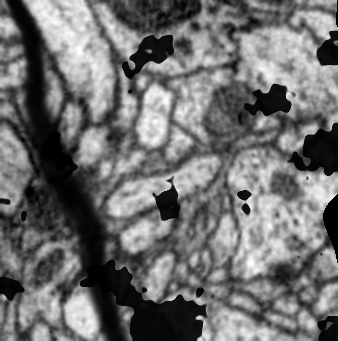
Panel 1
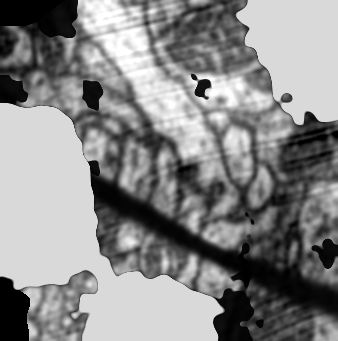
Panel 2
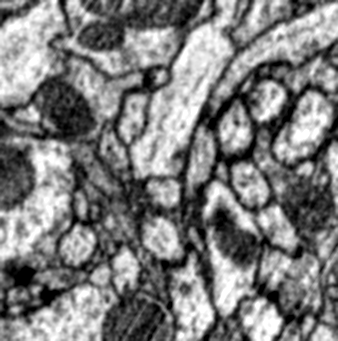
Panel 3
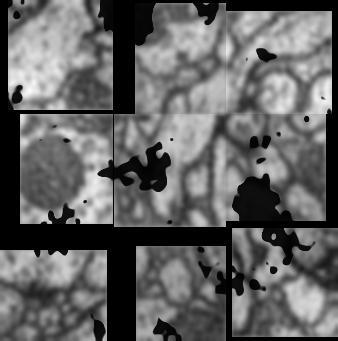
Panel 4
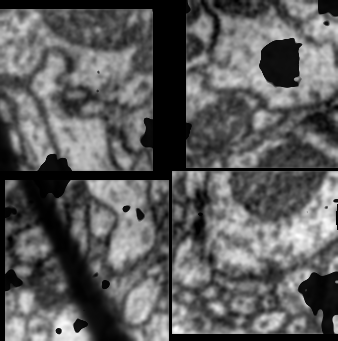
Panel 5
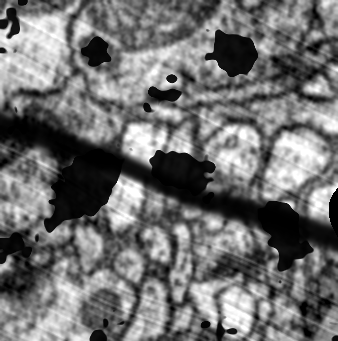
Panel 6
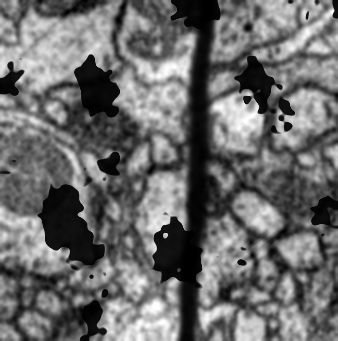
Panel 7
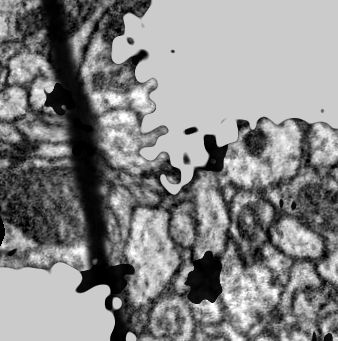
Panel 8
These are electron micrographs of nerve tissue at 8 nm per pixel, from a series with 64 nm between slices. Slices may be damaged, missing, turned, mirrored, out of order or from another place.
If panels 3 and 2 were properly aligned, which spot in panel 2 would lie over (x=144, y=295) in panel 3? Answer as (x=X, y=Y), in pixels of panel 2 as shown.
(x=264, y=295)

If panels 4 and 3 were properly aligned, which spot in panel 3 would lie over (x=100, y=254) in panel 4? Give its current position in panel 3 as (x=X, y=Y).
(x=77, y=237)

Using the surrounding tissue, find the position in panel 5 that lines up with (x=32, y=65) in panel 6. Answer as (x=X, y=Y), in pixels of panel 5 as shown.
(x=241, y=67)

